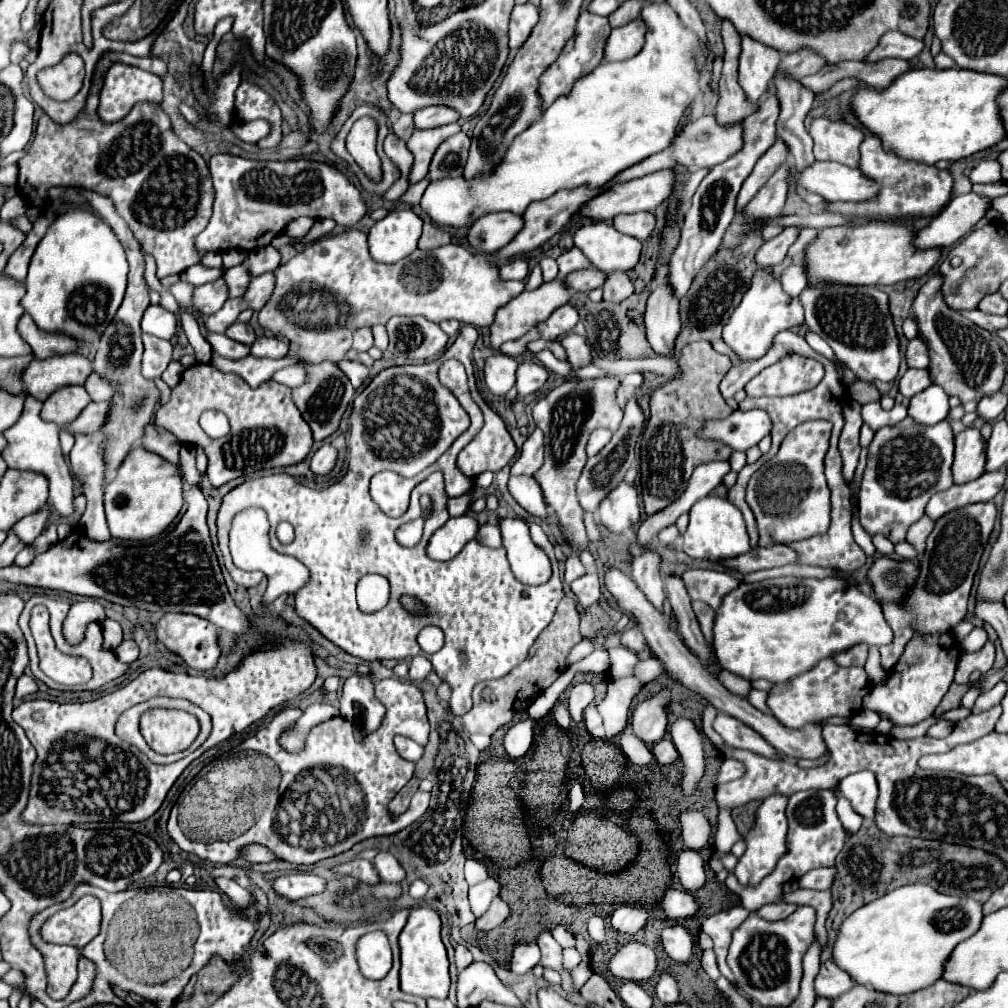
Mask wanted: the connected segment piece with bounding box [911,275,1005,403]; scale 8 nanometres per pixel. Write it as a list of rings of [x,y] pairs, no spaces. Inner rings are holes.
[[[941,275],[931,277],[921,287],[911,311],[919,325],[919,337],[925,339],[929,349],[929,377],[935,385],[943,387],[947,395],[957,395],[961,403],[979,401],[983,395],[993,395],[1001,389],[1005,355],[999,339],[945,305],[941,297]]]

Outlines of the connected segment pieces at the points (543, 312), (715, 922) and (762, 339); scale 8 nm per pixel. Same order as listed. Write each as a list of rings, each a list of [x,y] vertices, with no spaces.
[[[559,277],[549,281],[549,283],[543,283],[535,291],[523,291],[509,305],[505,305],[497,311],[497,321],[491,325],[491,345],[493,345],[493,349],[499,349],[505,341],[521,339],[531,327],[545,321],[557,307],[561,307],[565,303],[569,303],[569,287]]]
[[[741,905],[737,907],[731,907],[727,911],[721,911],[709,919],[705,919],[703,923],[703,931],[713,939],[715,943],[715,953],[717,953],[717,959],[719,959],[719,969],[723,973],[723,977],[727,977],[733,985],[735,985],[735,977],[731,973],[731,969],[727,967],[727,951],[729,951],[729,943],[731,943],[731,933],[733,929],[737,929],[745,917],[749,915],[749,911]]]
[[[757,269],[753,279],[751,279],[749,289],[745,291],[745,295],[739,303],[739,307],[731,315],[729,325],[725,325],[725,329],[723,329],[723,339],[741,357],[741,361],[759,359],[771,347],[777,331],[793,329],[793,327],[799,327],[803,323],[805,323],[805,317],[803,317],[803,309],[801,309],[799,299],[789,297],[781,289],[781,281],[775,277],[773,271]]]

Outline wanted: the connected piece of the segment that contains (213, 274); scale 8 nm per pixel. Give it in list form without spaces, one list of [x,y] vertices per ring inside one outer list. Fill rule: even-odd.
[[[193,265],[189,271],[181,273],[181,281],[187,281],[187,283],[193,283],[193,285],[203,285],[203,283],[209,283],[209,281],[215,281],[223,275],[225,267],[205,267],[205,265]]]

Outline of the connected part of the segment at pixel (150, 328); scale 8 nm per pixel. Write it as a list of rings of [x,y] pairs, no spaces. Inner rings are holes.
[[[149,305],[143,315],[141,327],[143,327],[143,333],[151,333],[161,339],[171,339],[177,333],[179,321],[175,313],[163,309],[161,305]]]

